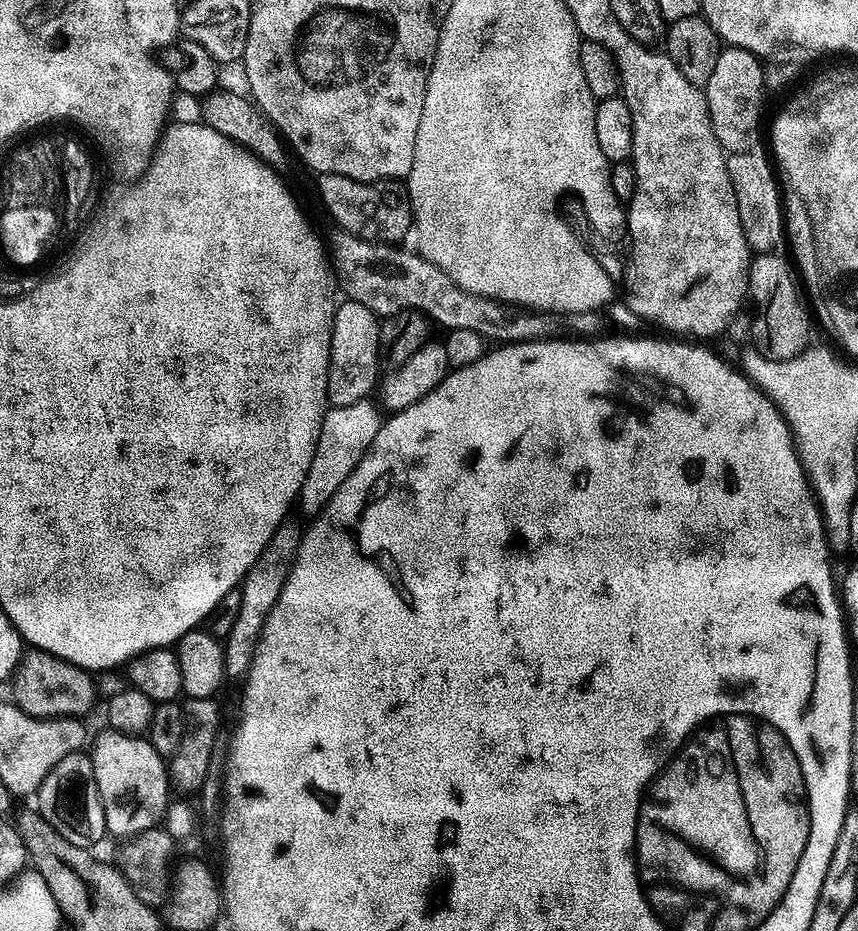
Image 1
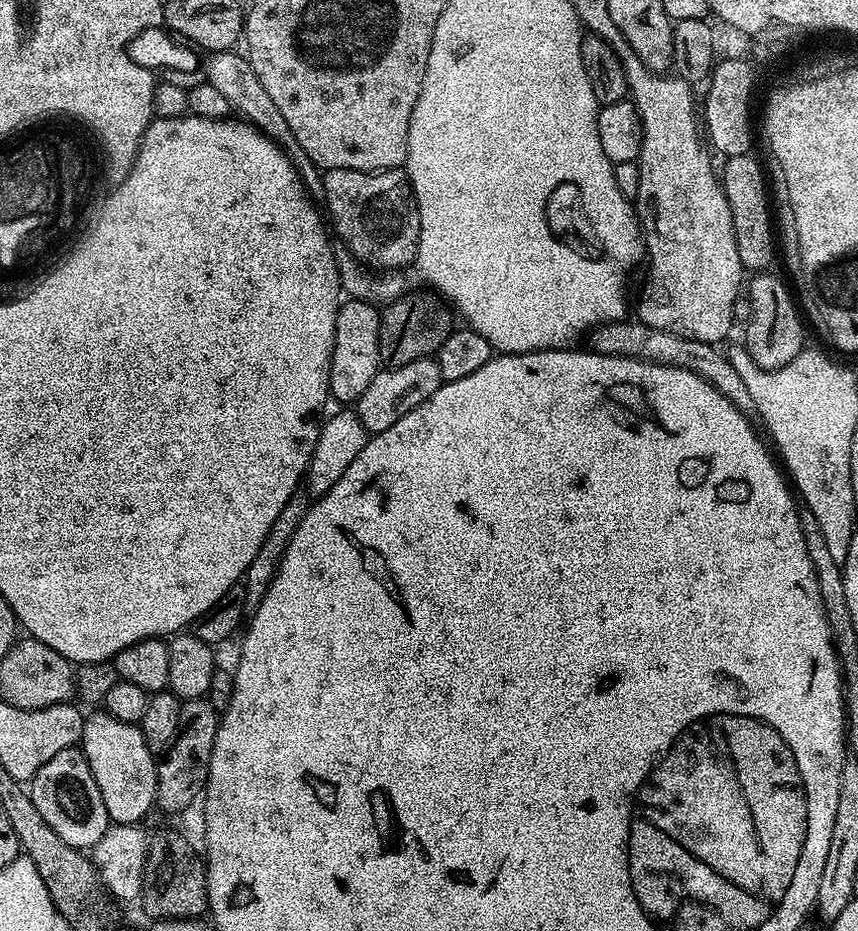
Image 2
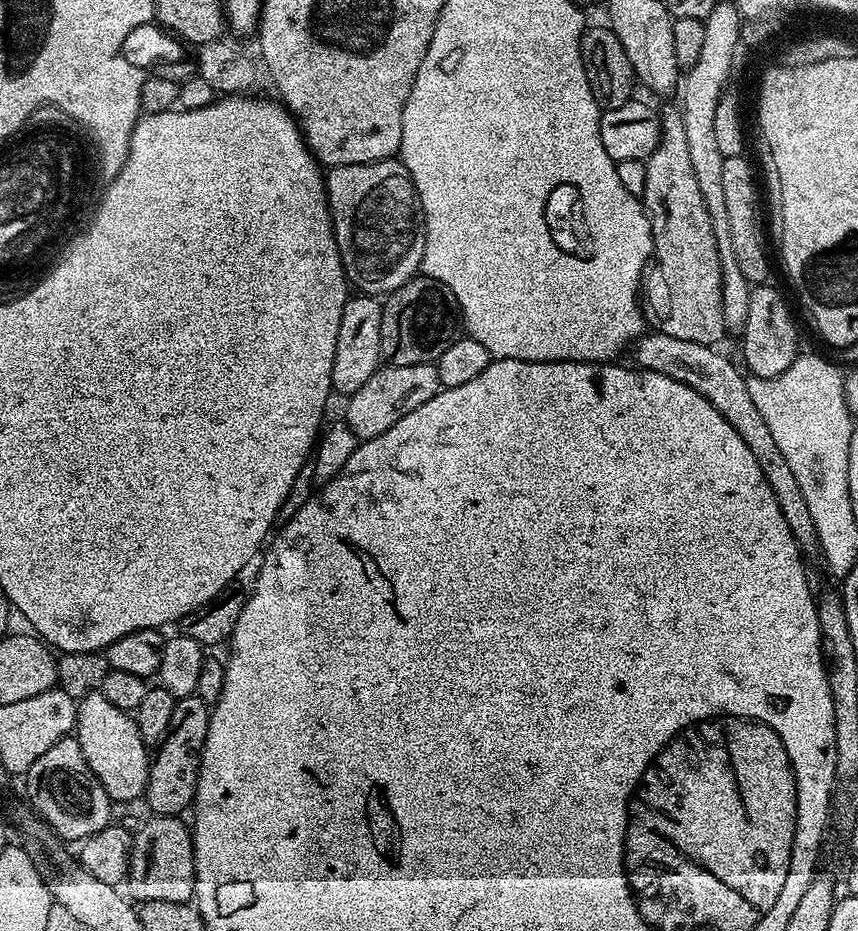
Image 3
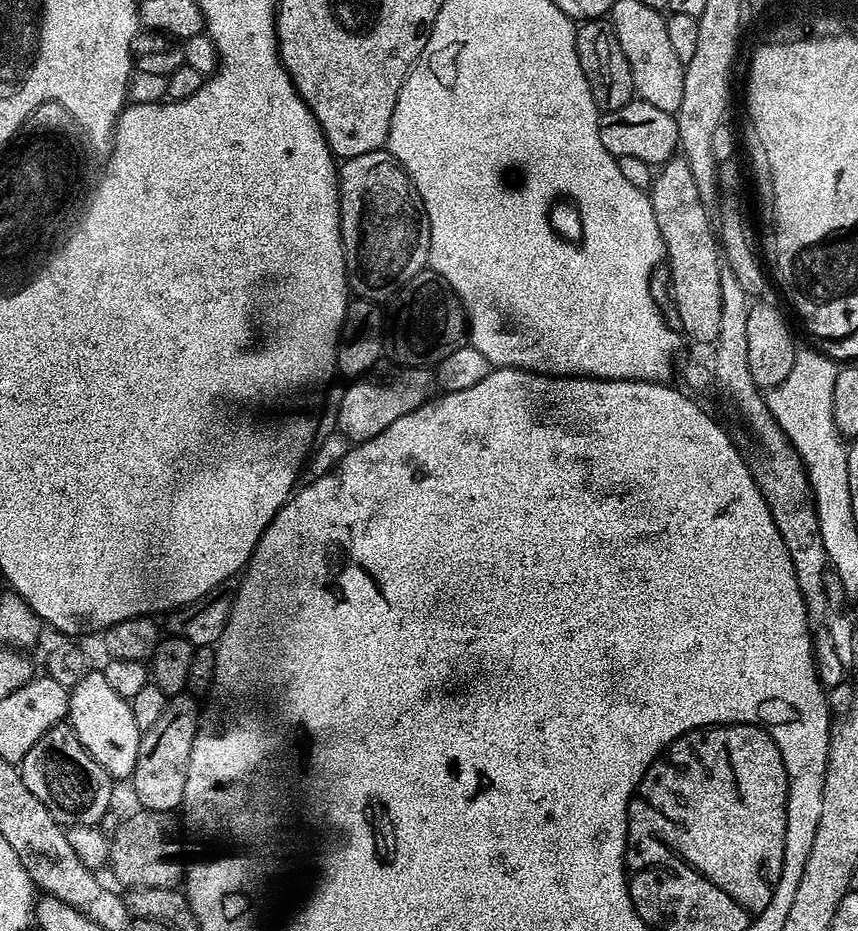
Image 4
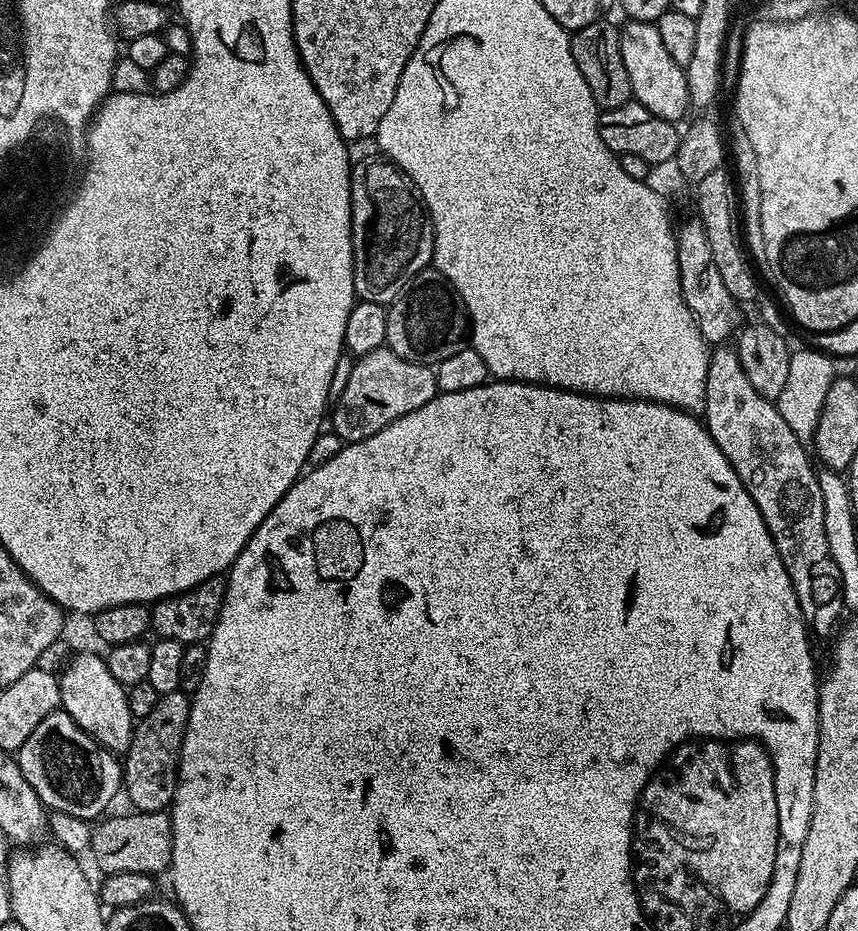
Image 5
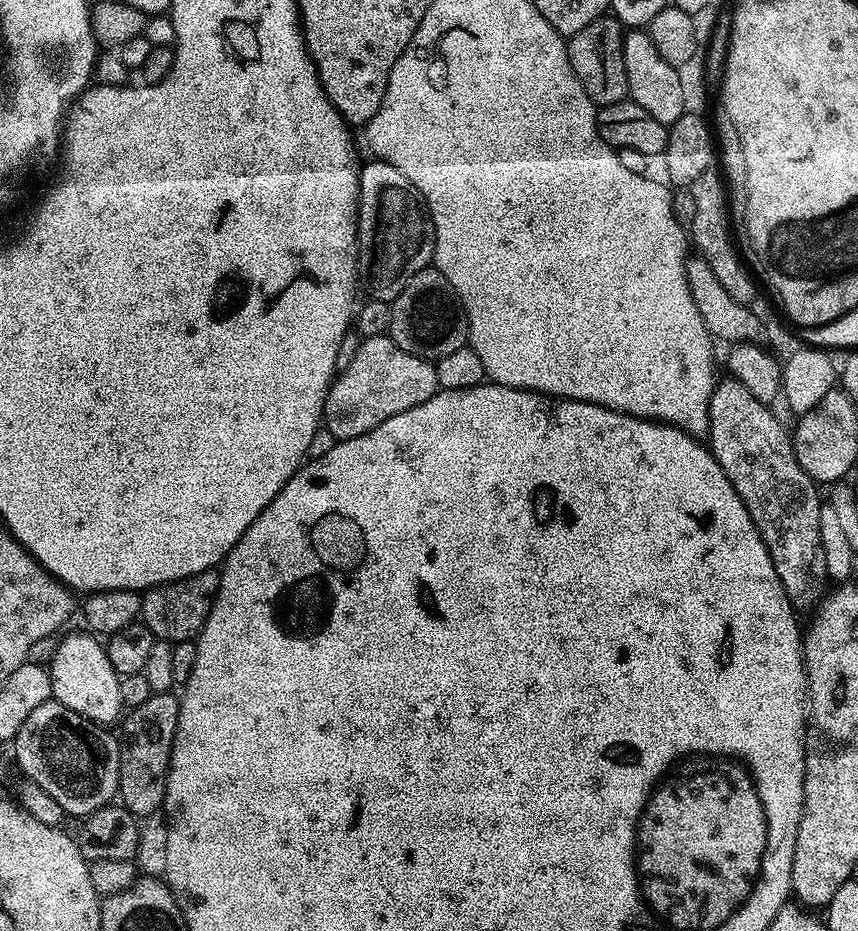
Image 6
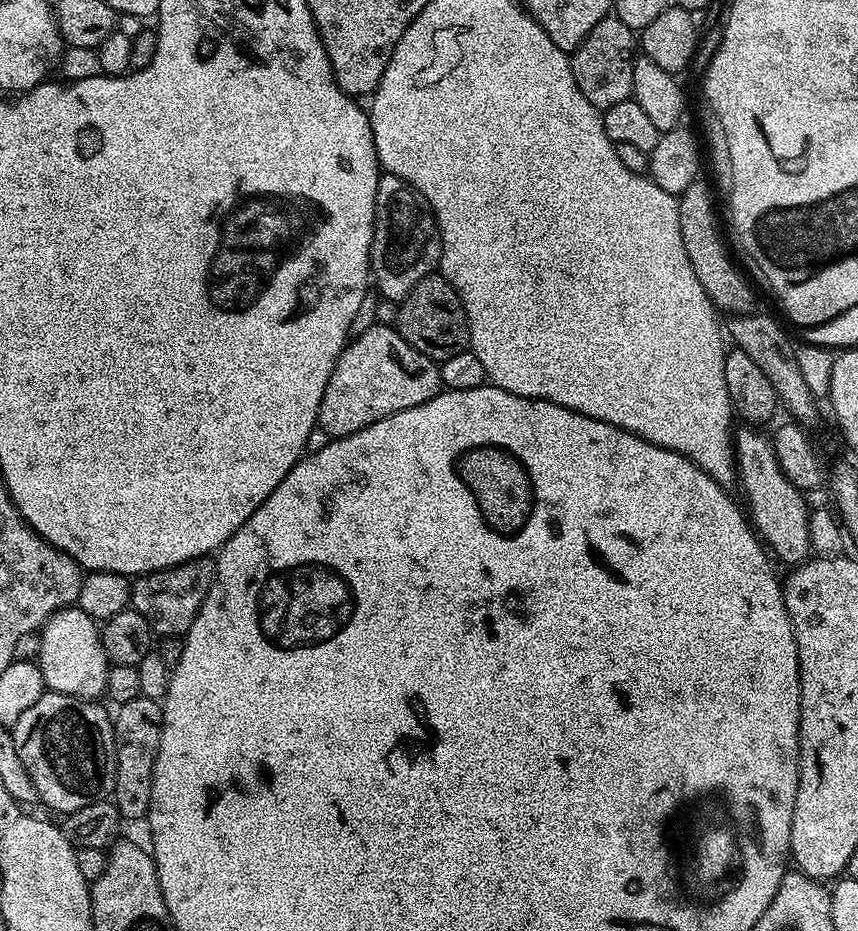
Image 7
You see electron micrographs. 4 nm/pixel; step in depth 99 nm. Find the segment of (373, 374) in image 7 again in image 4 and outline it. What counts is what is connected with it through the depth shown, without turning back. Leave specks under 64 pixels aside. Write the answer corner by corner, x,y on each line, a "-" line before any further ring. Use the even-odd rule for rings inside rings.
400,366
397,367
396,377
389,384
383,384
380,380
368,380
372,378
356,378
344,392
340,400
340,409
336,412
335,427
343,434
349,442
369,440
390,422
402,418
402,414
410,414
410,410
418,410
433,395
434,376
424,366

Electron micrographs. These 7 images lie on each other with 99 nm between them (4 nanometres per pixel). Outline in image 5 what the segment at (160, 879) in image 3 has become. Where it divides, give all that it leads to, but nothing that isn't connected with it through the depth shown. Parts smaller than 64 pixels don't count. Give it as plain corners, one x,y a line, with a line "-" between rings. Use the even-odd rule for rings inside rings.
129,812
124,816
101,819
94,827
91,857
103,875
118,873
159,874
171,865
172,822
165,812

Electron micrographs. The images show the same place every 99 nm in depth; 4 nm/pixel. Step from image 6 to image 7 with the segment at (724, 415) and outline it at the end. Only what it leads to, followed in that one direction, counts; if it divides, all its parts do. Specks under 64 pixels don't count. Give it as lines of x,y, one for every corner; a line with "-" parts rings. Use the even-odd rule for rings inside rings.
740,427
734,432
736,475
738,485
744,491
743,503
750,522
766,545
767,551
777,561
780,559
787,566
802,564
813,555
808,521
810,504
804,501
805,493
794,487
786,478
782,466
778,466
771,439
767,435
763,436
759,427

